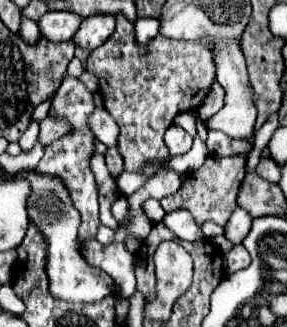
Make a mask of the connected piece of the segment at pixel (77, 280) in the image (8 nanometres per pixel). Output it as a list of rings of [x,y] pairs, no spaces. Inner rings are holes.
[[[35,171],[19,175],[31,181],[31,197],[29,197],[29,219],[39,225],[47,241],[47,275],[49,275],[49,289],[57,299],[73,301],[73,303],[97,303],[103,297],[113,293],[113,279],[97,267],[87,265],[83,255],[79,253],[77,229],[79,229],[79,213],[71,203],[71,197],[61,181],[53,177],[43,177]]]

